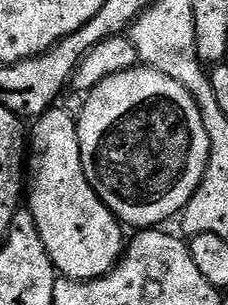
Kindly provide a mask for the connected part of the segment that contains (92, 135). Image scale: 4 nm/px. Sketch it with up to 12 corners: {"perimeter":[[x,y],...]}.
{"perimeter":[[117,72],[78,111],[77,160],[120,223],[189,204],[211,145],[193,96]]}

